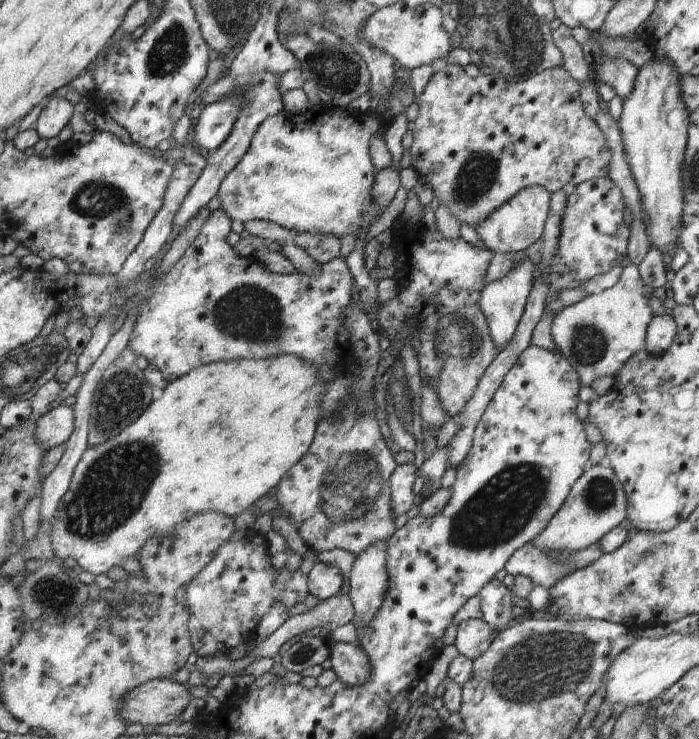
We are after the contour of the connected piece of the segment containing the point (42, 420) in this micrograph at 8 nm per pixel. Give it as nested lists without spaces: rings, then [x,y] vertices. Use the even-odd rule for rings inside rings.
[[[56,404],[35,422],[35,439],[44,451],[48,451],[52,446],[62,445],[70,438],[74,421],[73,406]]]

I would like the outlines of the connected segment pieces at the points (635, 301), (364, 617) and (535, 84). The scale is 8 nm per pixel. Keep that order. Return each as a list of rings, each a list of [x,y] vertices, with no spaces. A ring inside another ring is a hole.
[[[630,264],[623,268],[618,282],[611,288],[604,289],[598,294],[594,293],[555,314],[551,335],[555,341],[556,350],[562,353],[570,366],[576,370],[582,387],[591,386],[594,379],[600,380],[600,376],[613,377],[635,352],[645,348],[647,326],[654,316],[649,304],[652,291],[644,285],[638,273],[638,267]]]
[[[378,541],[355,558],[348,595],[355,612],[353,624],[356,629],[368,626],[384,602],[389,585],[386,553],[387,542]]]
[[[444,64],[441,66],[441,70],[431,72],[420,80],[417,94],[420,98],[417,103],[419,113],[412,130],[413,143],[409,148],[410,166],[416,169],[420,182],[426,187],[432,188],[434,196],[440,198],[440,204],[444,205],[449,210],[449,213],[452,213],[457,218],[458,222],[469,224],[474,228],[479,225],[480,221],[485,221],[486,217],[489,218],[489,214],[493,210],[498,209],[500,205],[509,201],[516,193],[519,193],[523,188],[528,188],[528,186],[540,185],[552,194],[554,191],[562,189],[568,182],[579,185],[590,179],[608,177],[611,150],[598,125],[586,114],[579,90],[580,84],[562,66],[546,69],[544,72],[535,74],[530,79],[514,82],[503,80],[503,77],[498,75],[481,74],[479,77],[472,78],[464,72],[463,67],[460,65]]]

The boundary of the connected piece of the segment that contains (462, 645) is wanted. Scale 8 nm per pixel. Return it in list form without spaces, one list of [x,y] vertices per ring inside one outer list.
[[[484,619],[462,621],[457,630],[454,646],[460,655],[475,661],[491,645],[495,630]]]

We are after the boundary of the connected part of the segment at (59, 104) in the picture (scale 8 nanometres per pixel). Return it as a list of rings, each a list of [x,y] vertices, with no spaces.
[[[65,96],[51,98],[46,106],[39,108],[35,129],[42,138],[42,144],[69,124],[73,110],[73,104]]]

